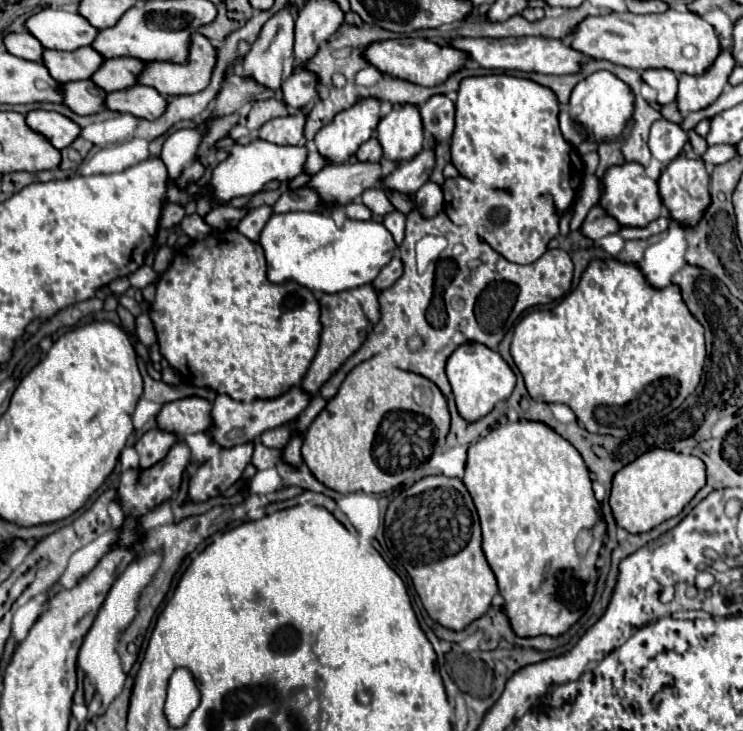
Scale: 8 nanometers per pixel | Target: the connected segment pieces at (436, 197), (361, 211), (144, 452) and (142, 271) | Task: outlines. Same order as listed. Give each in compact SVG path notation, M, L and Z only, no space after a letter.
M428 181L424 183L416 195L414 195L414 201L416 201L416 209L420 211L420 215L424 217L434 217L442 211L442 205L444 205L444 197L442 197L442 189L440 185Z
M354 201L354 203L350 203L350 205L342 207L342 209L346 209L346 213L348 213L350 219L360 219L360 221L364 221L364 219L370 219L370 217L372 217L372 211L370 211L366 205L362 205L360 201Z
M152 429L152 431L144 433L142 439L134 445L134 449L138 451L138 457L140 457L138 469L148 469L148 467L156 465L160 459L164 459L164 455L168 455L168 451L176 439L178 437L174 433L166 433L160 429Z
M144 265L144 267L140 267L136 273L132 273L128 279L130 279L132 287L146 287L148 283L152 283L152 281L156 279L156 273L154 273L152 267Z

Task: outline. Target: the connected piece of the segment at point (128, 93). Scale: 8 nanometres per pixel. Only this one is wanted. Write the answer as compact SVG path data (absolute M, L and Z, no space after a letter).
M134 85L124 91L108 93L106 105L112 111L120 113L132 113L140 119L158 119L164 113L164 107L168 107L168 99L160 95L154 87L146 85Z

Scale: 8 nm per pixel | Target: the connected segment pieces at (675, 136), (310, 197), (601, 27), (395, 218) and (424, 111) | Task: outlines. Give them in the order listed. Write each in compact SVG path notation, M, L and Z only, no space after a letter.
M658 119L650 127L650 137L648 137L648 149L654 159L660 163L668 165L678 153L682 151L684 143L688 141L688 133L680 129L680 125L670 123L666 119Z
M302 187L302 189L282 193L272 209L278 215L278 213L288 213L288 211L322 211L322 205L316 191Z
M674 9L660 15L610 13L602 17L588 17L576 27L572 47L586 57L606 59L636 71L652 67L670 69L676 75L704 75L720 55L720 41L714 27L696 13L680 13Z
M400 211L388 213L388 215L384 217L384 227L392 233L396 245L400 245L402 239L404 239L404 221L406 221L406 217L404 217Z
M434 95L420 105L424 129L440 143L454 131L454 103L446 95Z

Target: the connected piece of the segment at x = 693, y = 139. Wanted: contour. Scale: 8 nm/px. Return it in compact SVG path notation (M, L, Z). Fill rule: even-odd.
M689 131L689 142L692 145L694 153L699 157L702 156L708 148L706 140L698 136L695 131Z

